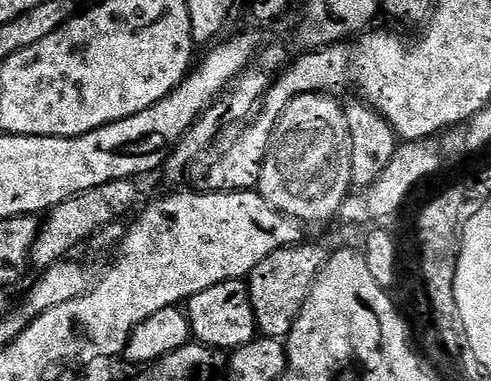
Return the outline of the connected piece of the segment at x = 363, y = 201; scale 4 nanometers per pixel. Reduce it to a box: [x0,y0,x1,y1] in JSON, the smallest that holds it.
[338,140,442,226]

